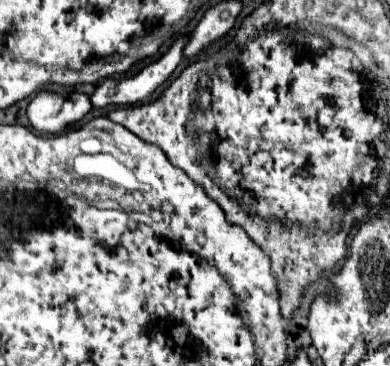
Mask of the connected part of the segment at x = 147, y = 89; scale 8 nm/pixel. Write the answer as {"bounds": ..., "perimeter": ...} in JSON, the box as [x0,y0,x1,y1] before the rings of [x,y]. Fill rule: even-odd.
{"bounds":[90,36,188,108],"perimeter":[[[188,36],[178,38],[162,58],[158,58],[156,62],[150,62],[136,76],[120,78],[120,80],[106,78],[96,88],[96,92],[90,96],[92,108],[104,108],[104,106],[110,106],[110,104],[130,106],[130,104],[138,104],[138,102],[146,100],[176,70],[176,66],[182,60],[182,48],[184,48],[186,42],[188,42]],[[110,88],[116,88],[116,92],[110,94]]]}

